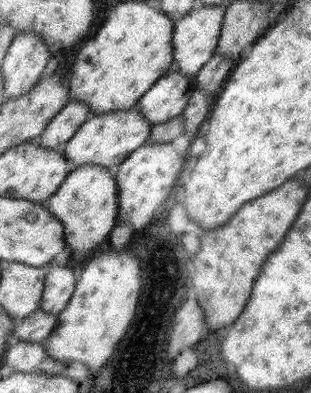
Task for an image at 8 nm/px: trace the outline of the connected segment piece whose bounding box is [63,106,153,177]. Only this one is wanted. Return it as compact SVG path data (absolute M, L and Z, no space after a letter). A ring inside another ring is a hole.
M138 106L126 111L114 111L96 117L90 116L84 122L72 139L65 144L63 155L78 166L85 164L97 164L108 168L110 175L115 177L118 173L118 165L128 158L128 155L148 141L153 124L144 119Z

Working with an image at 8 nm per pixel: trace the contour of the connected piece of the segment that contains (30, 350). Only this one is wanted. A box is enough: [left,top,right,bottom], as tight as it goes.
[3,341,66,374]

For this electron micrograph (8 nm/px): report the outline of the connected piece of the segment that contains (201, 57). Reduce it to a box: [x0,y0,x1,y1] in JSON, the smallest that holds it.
[171,6,226,74]

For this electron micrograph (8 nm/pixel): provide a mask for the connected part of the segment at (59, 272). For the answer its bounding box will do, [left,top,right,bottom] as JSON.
[39,265,78,314]

